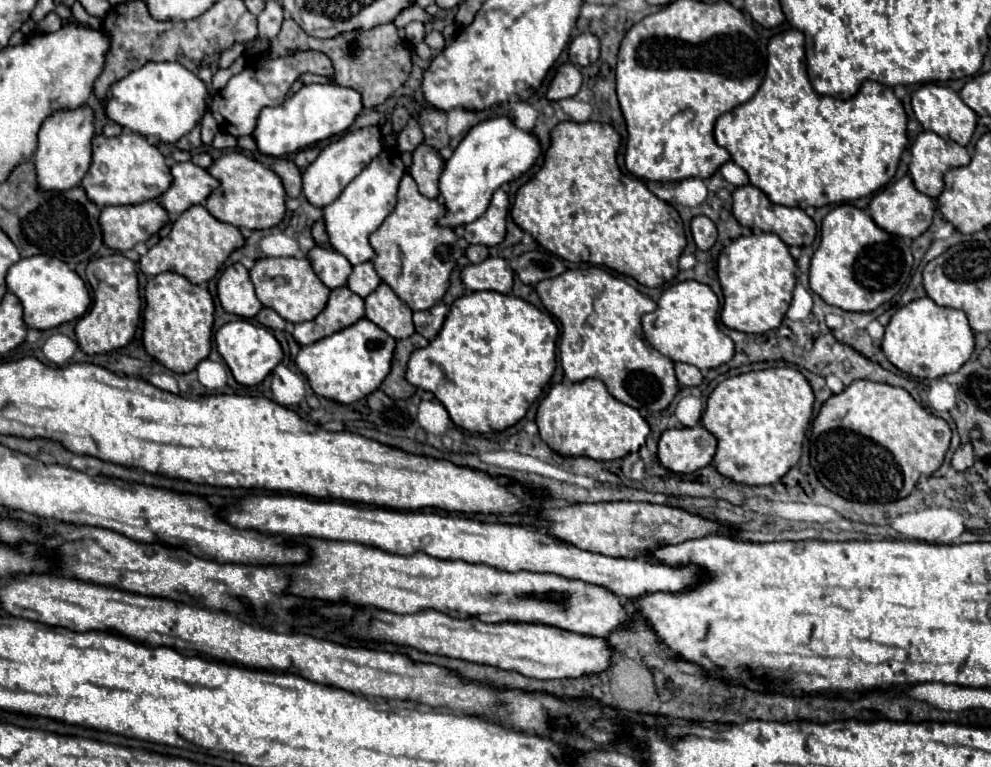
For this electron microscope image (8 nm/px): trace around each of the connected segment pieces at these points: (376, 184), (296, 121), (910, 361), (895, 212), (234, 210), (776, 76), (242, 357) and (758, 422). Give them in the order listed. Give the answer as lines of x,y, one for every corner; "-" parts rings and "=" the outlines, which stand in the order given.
382,150
344,190
342,194
324,208
324,222
330,244
336,252
348,258
352,266
368,262
374,258
374,250
368,242
368,236
384,222
384,218
396,206
398,182
404,176
406,168
392,150
=
306,84
276,108
262,108
254,138
262,154
284,158
310,148
322,140
344,134
362,112
362,96
354,88
340,84
=
928,296
902,306
888,322
882,350
886,358
904,374
914,378
940,378
956,372
974,350
974,332
962,310
936,306
=
902,176
898,182
888,184
886,188
882,188
880,192
874,194
874,198
870,200
870,206
868,206
868,214
886,232
902,236
902,238
916,238
922,232
926,232
926,228
932,224
934,200
930,196
918,192
914,188
914,182
910,176
=
242,152
222,154
206,170
210,176
214,176
220,182
220,186
204,202
204,208
216,220
232,224
236,228
244,226
250,230
266,230
280,224
286,212
286,206
284,206
286,196
284,196
280,176
276,172
262,166
254,158
248,158
=
790,28
768,42
768,68
758,92
732,112
722,114
714,126
718,146
726,148
732,160
748,174
750,184
760,188
774,204
796,208
820,208
850,202
880,190
896,174
900,156
908,144
906,112
890,86
864,82
852,100
838,100
814,92
804,62
804,36
=
234,320
234,322
224,324
214,334
214,340
216,340
216,348
218,348
220,356
224,358
226,366
230,368
232,376
236,378
238,384
244,384
244,386
260,384
284,356
278,340
272,336
272,332
268,332
264,326
256,326
248,320
=
788,366
746,372
720,382
706,400
702,426
718,440
714,468
740,484
774,484
800,458
810,424
814,392
808,380

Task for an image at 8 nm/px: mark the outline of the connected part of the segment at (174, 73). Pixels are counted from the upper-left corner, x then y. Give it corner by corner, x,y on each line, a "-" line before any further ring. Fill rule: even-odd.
148,62
122,80
110,84
102,100
102,110
122,128
128,128
142,136
158,136
166,144
176,144
202,120
206,112
206,94
208,90
204,82
182,64

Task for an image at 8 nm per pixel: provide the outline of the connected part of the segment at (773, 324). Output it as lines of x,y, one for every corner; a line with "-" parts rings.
776,234
740,236
720,252
718,280
724,294
720,310
722,324
738,332
764,334
782,324
796,284
796,262

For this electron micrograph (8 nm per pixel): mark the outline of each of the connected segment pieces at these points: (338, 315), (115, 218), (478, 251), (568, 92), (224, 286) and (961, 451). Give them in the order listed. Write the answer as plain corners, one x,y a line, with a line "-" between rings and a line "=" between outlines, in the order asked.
346,286
334,288
326,308
314,320
296,324
292,336
300,346
306,346
352,326
360,318
364,318
364,300
=
156,200
130,206
104,206
98,216
104,244
112,250
130,250
146,242
168,220
168,212
=
468,246
466,256
470,262
482,262
488,258
488,248
486,246
=
566,62
556,68
556,74
550,82
548,88
548,100
562,100
562,98
572,98
582,86
582,74
580,68
=
238,262
222,272
218,280
218,298
226,312
238,314
242,318
254,318
262,308
254,294
248,270
=
960,444
952,456
952,468
958,472
968,470
974,464
974,450
972,444

